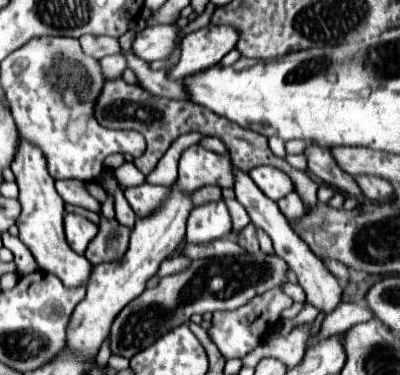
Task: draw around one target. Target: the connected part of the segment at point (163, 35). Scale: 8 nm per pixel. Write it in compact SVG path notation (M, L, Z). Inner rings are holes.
M155 25L137 33L133 41L133 53L145 61L165 59L171 53L179 51L179 25Z

